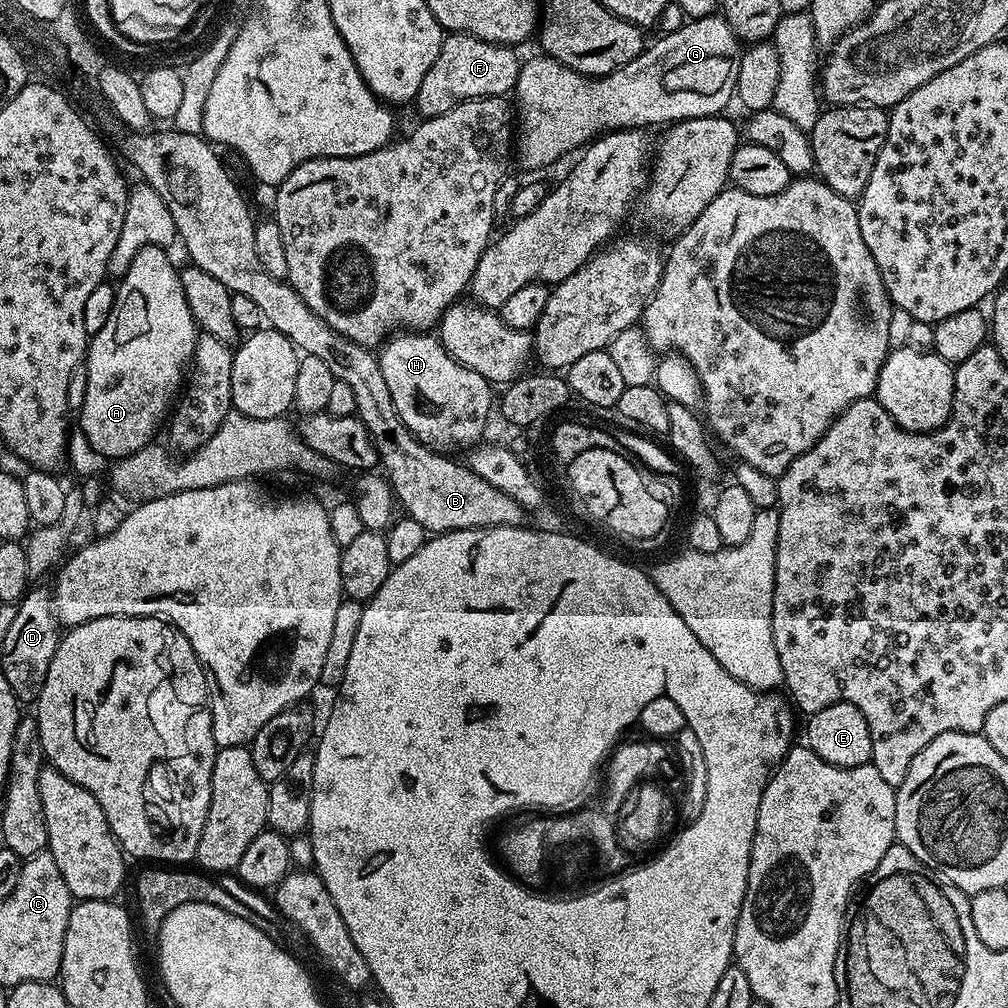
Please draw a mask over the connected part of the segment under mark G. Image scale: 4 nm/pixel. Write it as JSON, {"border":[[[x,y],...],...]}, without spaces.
{"border":[[[717,14],[684,22],[681,28],[666,33],[661,40],[653,44],[651,41],[644,52],[638,54],[638,58],[626,62],[626,66],[614,70],[608,76],[584,76],[543,54],[537,54],[533,60],[525,59],[520,65],[514,89],[514,108],[518,113],[518,135],[514,140],[515,163],[517,160],[522,167],[536,172],[539,168],[550,167],[567,152],[575,153],[583,149],[609,130],[644,130],[649,127],[647,124],[671,126],[679,120],[719,116],[728,103],[733,103],[741,53],[741,40],[724,21],[723,15]]]}

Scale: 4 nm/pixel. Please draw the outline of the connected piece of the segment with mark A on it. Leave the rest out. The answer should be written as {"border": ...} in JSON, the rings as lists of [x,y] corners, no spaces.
{"border":[[[146,246],[130,262],[130,270],[119,277],[120,289],[116,301],[100,329],[95,329],[86,353],[84,372],[84,401],[80,404],[79,431],[86,434],[90,446],[107,458],[134,454],[153,443],[156,431],[165,423],[178,393],[186,380],[186,369],[196,355],[198,329],[190,314],[186,294],[182,290],[177,265],[172,265],[169,253],[163,248]]]}

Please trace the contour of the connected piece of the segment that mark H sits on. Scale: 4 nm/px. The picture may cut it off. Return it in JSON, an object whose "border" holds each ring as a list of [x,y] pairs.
{"border":[[[411,330],[401,331],[399,334],[393,334],[385,339],[382,347],[378,352],[380,369],[386,378],[386,387],[390,389],[390,398],[394,398],[394,410],[398,410],[398,418],[402,418],[402,422],[407,426],[422,443],[430,448],[437,450],[452,450],[448,448],[464,448],[475,445],[481,439],[480,436],[484,432],[484,427],[488,424],[488,415],[494,412],[494,396],[492,400],[493,385],[489,384],[486,378],[482,378],[482,374],[478,374],[474,370],[470,370],[466,366],[459,364],[447,350],[440,345],[439,339],[432,334],[417,334]]]}

